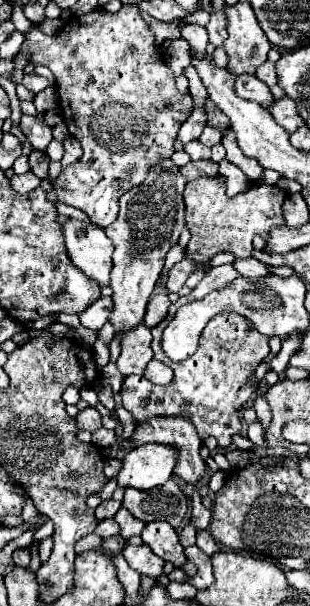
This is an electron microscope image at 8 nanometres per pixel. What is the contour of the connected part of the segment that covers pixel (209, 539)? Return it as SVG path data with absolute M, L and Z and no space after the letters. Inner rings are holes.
M199 530L199 532L197 532L197 546L199 546L207 556L211 556L211 554L215 554L215 552L219 550L217 542L213 540L213 536L211 536L207 530Z

